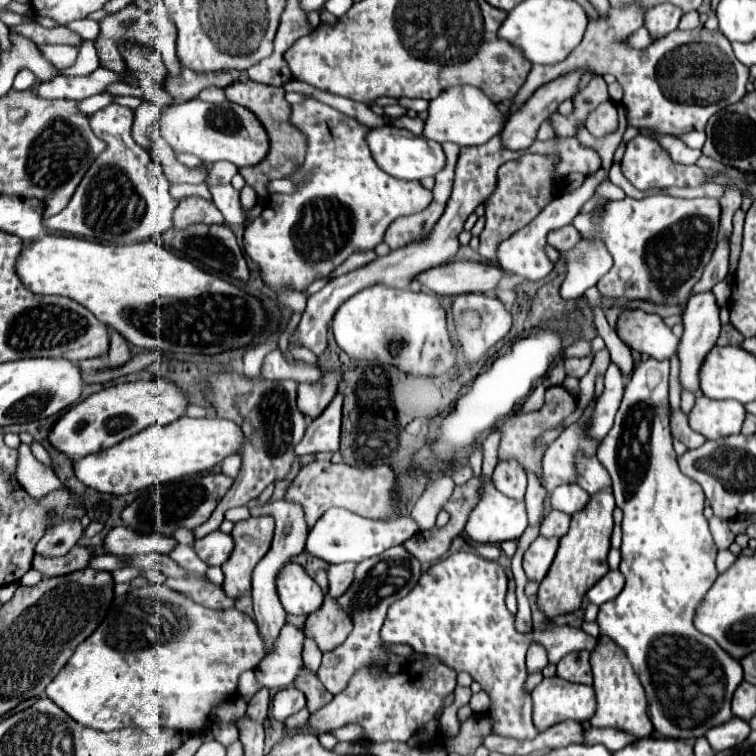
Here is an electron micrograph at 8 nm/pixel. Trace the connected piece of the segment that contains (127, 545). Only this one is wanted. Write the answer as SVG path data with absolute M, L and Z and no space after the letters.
M115 527L111 529L103 539L103 549L109 555L143 555L143 553L169 553L169 549L175 545L175 539L159 537L159 533L153 533L151 537L137 537L127 527Z

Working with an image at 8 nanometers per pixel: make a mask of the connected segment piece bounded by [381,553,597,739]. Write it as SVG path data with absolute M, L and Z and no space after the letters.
M453 553L447 559L437 561L433 567L429 567L421 575L419 583L411 589L411 593L395 601L395 605L391 605L391 609L387 611L387 619L381 629L381 635L383 635L383 641L387 643L407 643L415 649L415 653L437 657L441 663L445 663L457 673L467 671L473 677L473 681L477 681L487 693L491 693L491 699L495 701L489 713L495 719L493 731L505 737L531 739L539 731L535 729L531 721L531 699L529 695L523 693L523 683L527 679L525 653L529 645L535 641L539 641L539 645L559 645L559 635L561 635L561 645L563 645L563 639L567 639L567 643L573 645L573 651L577 651L579 637L575 633L581 633L581 641L579 641L581 649L593 651L597 647L597 639L575 627L555 627L555 631L539 633L539 637L535 635L535 631L519 633L515 629L515 615L509 613L505 607L505 591L507 591L507 575L497 561L489 561L475 553Z

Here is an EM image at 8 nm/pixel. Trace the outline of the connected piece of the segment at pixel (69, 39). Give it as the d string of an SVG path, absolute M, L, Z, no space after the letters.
M22 23L11 27L13 33L19 33L27 39L31 39L37 45L79 45L81 37L65 27L55 27L55 29L45 29L39 23Z

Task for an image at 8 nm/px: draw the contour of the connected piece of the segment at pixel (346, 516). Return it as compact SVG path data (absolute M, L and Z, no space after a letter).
M329 509L319 517L315 527L309 531L305 551L317 559L323 559L325 563L361 563L363 559L381 555L385 549L393 545L401 545L409 537L413 537L419 531L415 521L411 517L399 517L387 521L375 521L375 519L365 519L361 515L355 515L347 509Z

